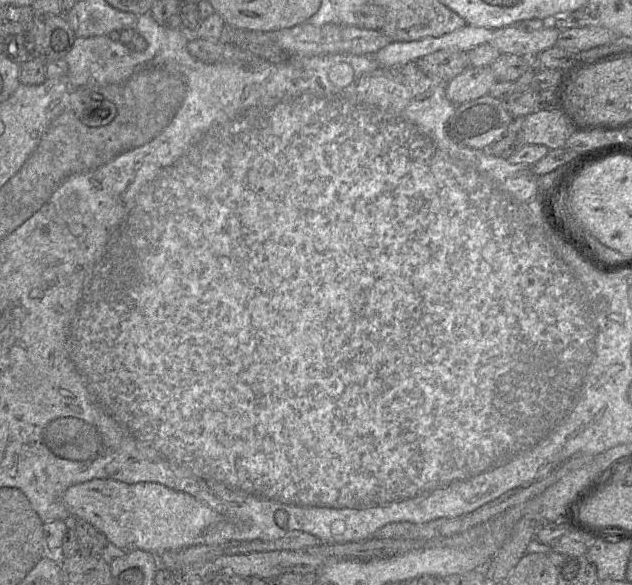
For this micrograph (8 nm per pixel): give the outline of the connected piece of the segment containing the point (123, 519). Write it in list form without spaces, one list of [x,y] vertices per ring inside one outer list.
[[[93,479],[69,487],[62,501],[71,516],[97,528],[116,547],[155,555],[201,543],[205,531],[222,520],[218,512],[191,495],[150,482],[127,484],[113,479]]]

